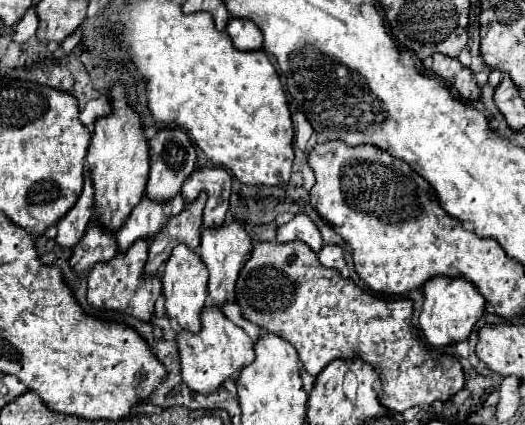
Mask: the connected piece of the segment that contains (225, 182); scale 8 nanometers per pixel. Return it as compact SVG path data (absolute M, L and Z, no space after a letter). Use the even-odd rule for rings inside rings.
M199 168L195 170L183 186L183 196L187 202L193 202L199 192L209 192L207 206L203 212L205 226L221 226L229 206L231 194L231 176L223 168Z

